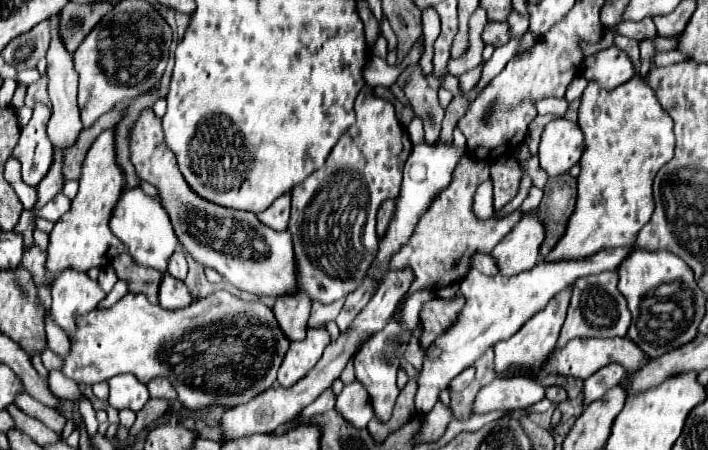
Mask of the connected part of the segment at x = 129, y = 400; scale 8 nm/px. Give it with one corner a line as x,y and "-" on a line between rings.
119,374
108,381
108,403
117,410
129,408
133,412
139,412
145,402
149,400
149,390
145,384
137,382
133,374

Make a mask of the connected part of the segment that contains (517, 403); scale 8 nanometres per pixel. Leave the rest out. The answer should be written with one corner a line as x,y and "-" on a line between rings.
515,376
507,380
495,378
491,384
483,386
473,400
471,414
487,414
493,410
515,410
527,408
545,398
545,388
525,376

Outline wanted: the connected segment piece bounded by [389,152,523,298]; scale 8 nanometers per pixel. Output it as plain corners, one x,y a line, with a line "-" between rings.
465,152
465,158
461,158
461,162
457,164
457,170
453,170
453,182
449,182
447,190
441,190
441,194
437,194
437,198
433,198
433,206
429,206
429,210
425,214
421,214
421,222
417,222
417,230
413,230
413,238
409,242
405,242
405,246
401,246
401,254
397,254
397,258
393,258
393,262
389,262
389,270
397,272
403,268
413,270
415,280
409,288
409,292
405,294
405,298
409,298
413,292
429,288
429,290
439,290
451,284
459,284
461,278
471,270
471,262
475,254
489,254
495,244
505,238
505,234
511,232
511,228
523,218
521,208
503,216
503,218
487,218
481,220
475,216
473,212
473,196
477,186
489,178
489,162
481,162
481,158
469,158
469,154

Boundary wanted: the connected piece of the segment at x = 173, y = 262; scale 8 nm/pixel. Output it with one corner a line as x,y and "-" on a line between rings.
177,246
177,250
173,252
173,258
169,258
167,272
169,272
171,276
175,276
177,280
185,280
187,260
185,260
185,256
183,256
183,248
181,248
181,246

